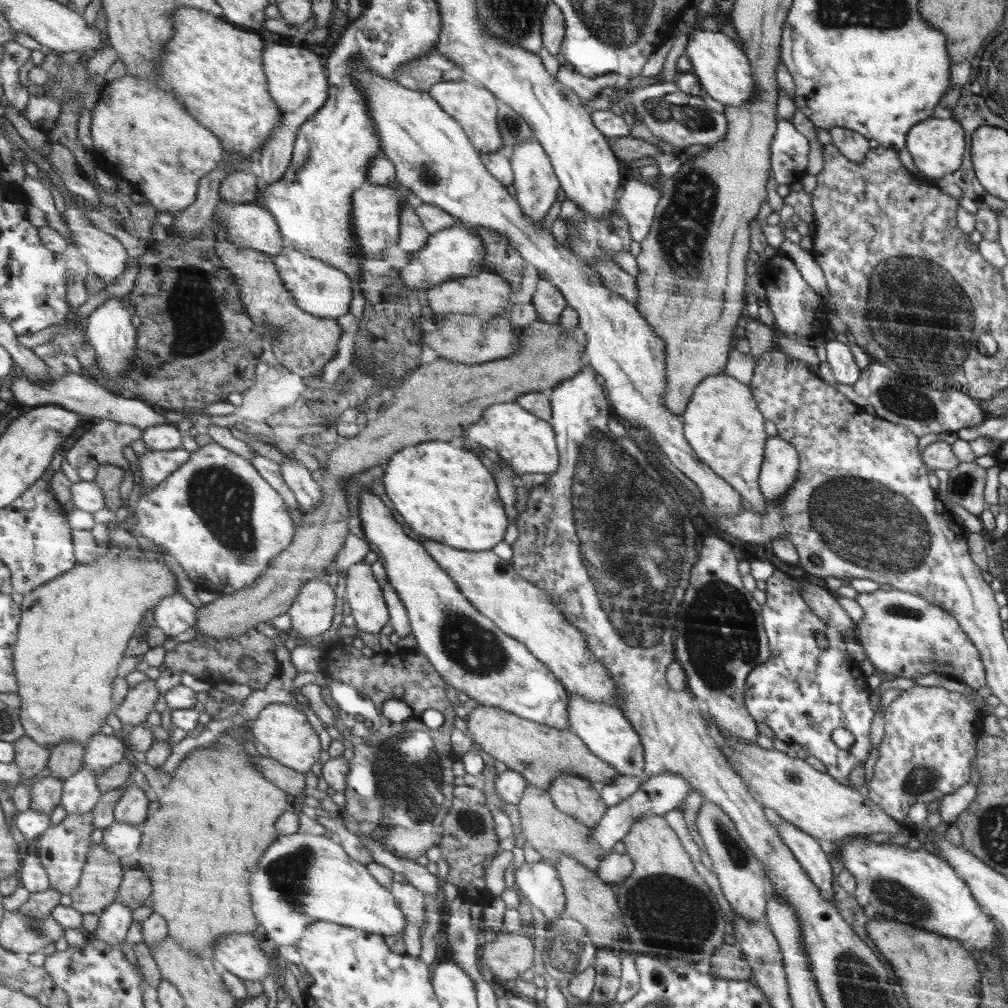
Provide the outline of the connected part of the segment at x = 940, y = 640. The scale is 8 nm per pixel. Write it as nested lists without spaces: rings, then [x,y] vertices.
[[[894,588],[858,593],[854,599],[862,607],[863,617],[856,624],[853,638],[864,647],[875,669],[910,679],[934,672],[958,679],[975,690],[986,687],[981,652],[951,613],[930,604],[925,597]]]

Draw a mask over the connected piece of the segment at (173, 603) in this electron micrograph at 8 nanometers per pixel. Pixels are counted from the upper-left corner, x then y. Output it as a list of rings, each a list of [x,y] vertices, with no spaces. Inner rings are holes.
[[[180,592],[174,596],[167,596],[155,611],[158,626],[170,638],[188,632],[190,628],[197,626],[198,620],[200,620],[198,606],[194,606]]]

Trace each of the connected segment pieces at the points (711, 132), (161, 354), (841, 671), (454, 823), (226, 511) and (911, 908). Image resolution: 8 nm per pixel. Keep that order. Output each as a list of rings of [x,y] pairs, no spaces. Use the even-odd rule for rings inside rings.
[[[654,81],[646,86],[638,86],[632,92],[628,92],[626,89],[617,92],[612,85],[600,90],[600,94],[597,94],[591,101],[584,101],[584,105],[592,112],[610,110],[611,98],[617,98],[617,101],[623,100],[637,119],[647,124],[654,136],[678,149],[690,145],[716,144],[716,142],[722,142],[722,138],[726,134],[725,115],[706,106],[702,97],[682,92],[675,81],[664,81],[663,83]]]
[[[214,226],[206,227],[201,230],[199,236],[194,240],[188,242],[181,242],[179,236],[170,236],[158,245],[149,245],[147,252],[139,257],[139,274],[136,280],[135,289],[128,295],[133,305],[135,306],[135,316],[139,329],[139,341],[135,357],[133,358],[133,365],[129,368],[129,375],[124,377],[119,384],[122,386],[122,391],[128,393],[132,397],[136,397],[157,408],[164,410],[175,411],[192,411],[194,409],[206,408],[210,404],[216,402],[228,401],[228,396],[234,392],[241,392],[243,395],[256,382],[255,368],[259,363],[259,356],[264,350],[262,345],[263,328],[256,324],[249,316],[246,310],[245,300],[242,298],[242,288],[238,286],[238,282],[234,280],[234,273],[226,268],[223,260],[217,253],[217,235]],[[184,294],[216,294],[216,296],[184,296]]]
[[[775,569],[766,581],[766,603],[762,605],[765,617],[765,634],[769,640],[770,658],[761,666],[750,672],[745,684],[745,704],[750,704],[750,712],[754,712],[754,720],[769,726],[775,737],[789,744],[791,748],[805,750],[807,755],[814,756],[826,766],[828,776],[832,776],[842,784],[850,785],[850,773],[854,767],[867,763],[866,758],[872,750],[871,726],[874,712],[868,704],[870,688],[867,676],[862,674],[859,662],[850,664],[846,648],[820,650],[816,646],[816,634],[826,628],[821,617],[808,605],[800,592],[791,585],[792,578]],[[836,728],[846,728],[855,736],[855,742],[847,750],[839,748],[832,741],[832,732]]]
[[[458,783],[453,790],[452,806],[444,816],[442,842],[438,844],[441,858],[448,862],[450,871],[443,882],[456,886],[460,897],[471,905],[486,909],[494,897],[490,896],[485,879],[485,861],[492,859],[499,850],[496,844],[496,824],[492,822],[490,810],[486,808],[486,798],[474,786]]]
[[[219,442],[208,443],[207,445],[199,447],[193,452],[192,460],[186,463],[180,470],[174,472],[169,479],[157,486],[152,492],[144,494],[141,501],[136,505],[136,514],[139,520],[139,530],[142,536],[150,539],[154,544],[162,544],[174,556],[181,566],[185,569],[189,578],[197,585],[198,590],[219,591],[224,595],[231,595],[236,592],[244,590],[252,583],[256,582],[274,558],[281,554],[286,547],[289,547],[293,542],[294,524],[290,520],[290,515],[286,512],[286,505],[283,498],[274,490],[260,473],[252,466],[252,463],[244,458],[241,454],[235,453],[233,450],[224,448],[223,444]]]
[[[852,836],[842,840],[841,847],[836,845],[832,849],[840,849],[840,860],[844,867],[852,873],[857,885],[853,895],[858,905],[864,910],[869,920],[888,916],[902,924],[910,924],[916,928],[929,929],[932,932],[941,933],[942,936],[949,936],[962,941],[968,949],[993,950],[999,952],[1001,940],[997,934],[998,925],[994,918],[985,912],[977,903],[974,895],[966,883],[956,876],[954,869],[942,860],[931,848],[919,850],[906,849],[906,846],[892,845],[892,843],[868,843],[868,836]]]

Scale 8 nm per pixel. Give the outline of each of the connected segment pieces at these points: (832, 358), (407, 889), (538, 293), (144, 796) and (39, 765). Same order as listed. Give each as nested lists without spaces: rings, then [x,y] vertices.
[[[837,339],[826,341],[826,354],[833,378],[842,384],[854,384],[861,378],[861,369],[856,365],[850,347]]]
[[[392,881],[389,889],[398,900],[403,912],[405,912],[407,923],[416,925],[421,934],[424,913],[426,913],[425,894],[408,882]]]
[[[540,279],[532,297],[532,304],[537,310],[538,318],[554,324],[559,322],[560,312],[566,308],[568,301],[552,281]]]
[[[136,783],[127,786],[127,791],[115,810],[117,820],[143,825],[149,819],[148,814],[150,814],[150,798],[146,790]]]
[[[28,736],[17,740],[15,747],[15,762],[22,768],[22,781],[34,780],[50,765],[54,748],[48,748]]]

